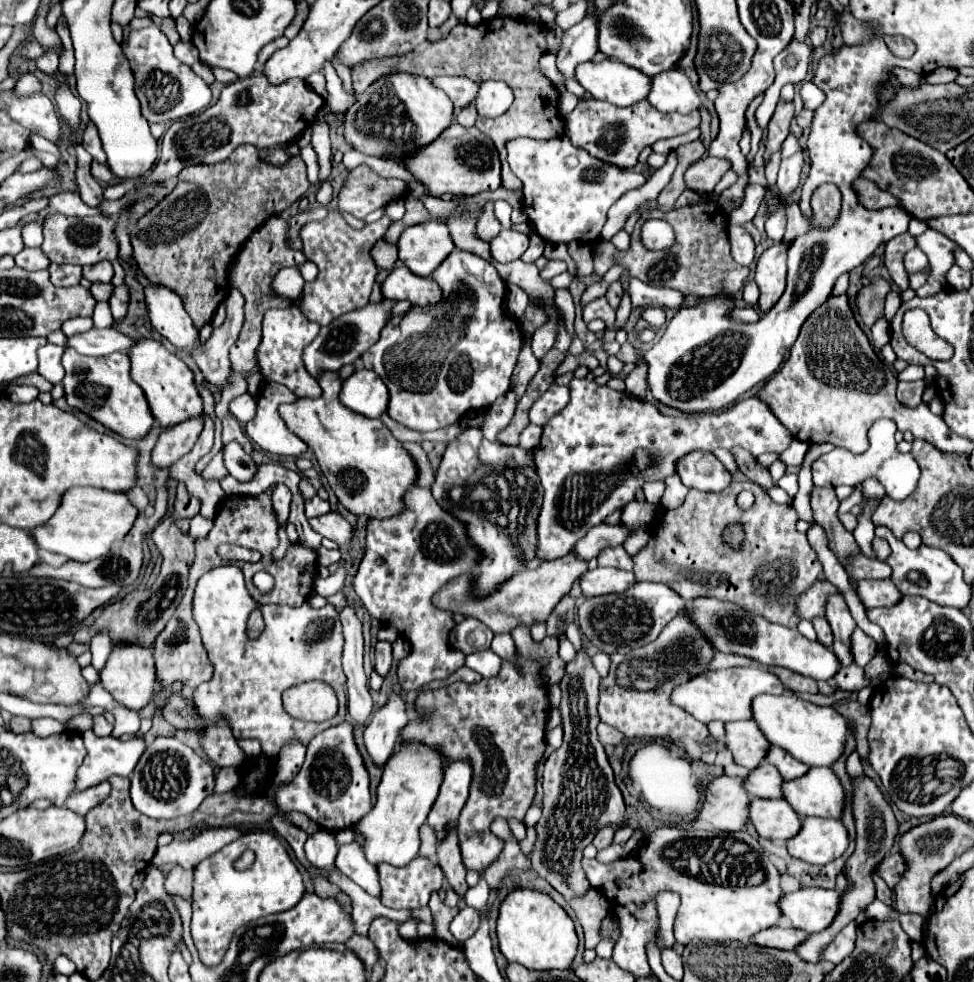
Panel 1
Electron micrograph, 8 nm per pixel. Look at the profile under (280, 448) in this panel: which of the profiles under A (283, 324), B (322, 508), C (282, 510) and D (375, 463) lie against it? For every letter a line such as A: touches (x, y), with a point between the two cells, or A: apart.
A: touches (284, 386)
B: apart
C: apart
D: touches (287, 425)

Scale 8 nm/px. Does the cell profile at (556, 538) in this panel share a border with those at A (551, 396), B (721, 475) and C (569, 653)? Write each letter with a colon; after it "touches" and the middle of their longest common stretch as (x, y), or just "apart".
A: touches (560, 410)
B: touches (688, 454)
C: apart

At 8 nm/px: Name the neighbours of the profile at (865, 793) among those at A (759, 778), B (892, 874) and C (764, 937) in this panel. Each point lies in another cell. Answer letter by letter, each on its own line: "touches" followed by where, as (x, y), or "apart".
A: apart
B: touches (880, 862)
C: touches (802, 942)

